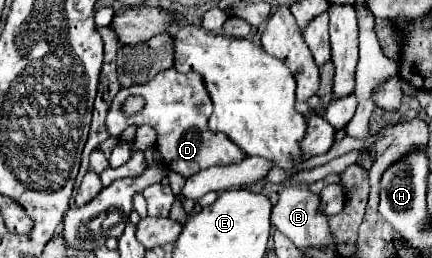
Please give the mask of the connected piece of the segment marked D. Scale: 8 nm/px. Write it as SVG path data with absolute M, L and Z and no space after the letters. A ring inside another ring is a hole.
M169 68L169 70L161 70L147 84L121 88L117 96L113 98L105 124L113 138L117 138L131 124L153 126L157 130L157 148L163 156L165 166L189 178L195 172L211 168L211 166L229 166L229 164L239 164L245 160L245 152L241 152L241 148L237 148L237 144L233 144L223 132L209 130L207 118L211 116L211 112L213 112L213 102L209 98L209 92L205 88L201 74L199 72L183 74L183 72L177 72L175 68ZM129 96L141 96L145 100L143 110L133 116L127 116L123 112L123 102Z

